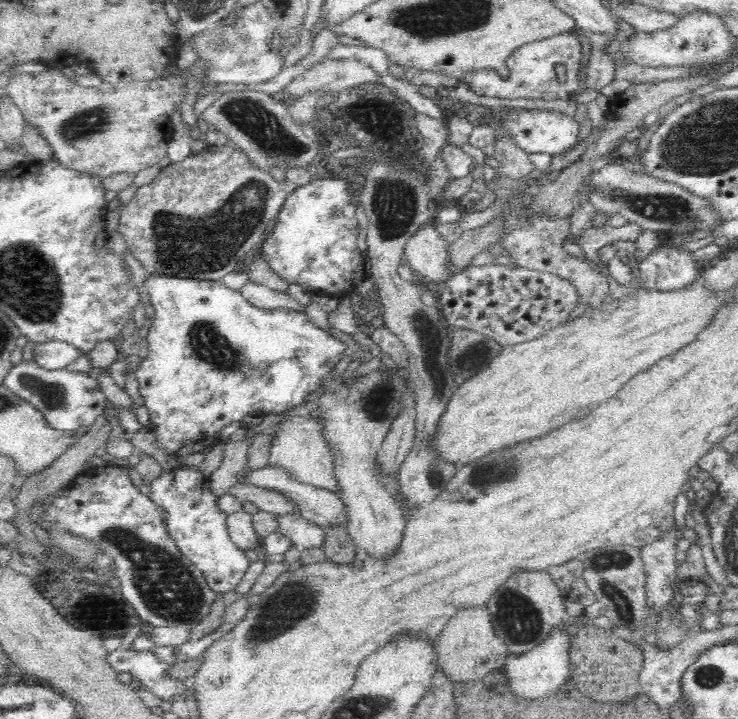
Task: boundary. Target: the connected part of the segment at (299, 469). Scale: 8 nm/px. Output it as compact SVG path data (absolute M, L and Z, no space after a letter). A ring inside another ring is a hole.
M292 416L284 422L274 425L276 438L272 442L273 450L268 460L268 467L280 467L294 479L316 488L324 488L338 494L342 487L334 475L337 464L337 454L330 447L328 439L324 437L326 425L320 419L310 416Z

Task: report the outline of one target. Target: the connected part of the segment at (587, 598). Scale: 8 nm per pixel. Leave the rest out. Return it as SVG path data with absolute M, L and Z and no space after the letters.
M579 558L552 565L547 568L564 599L569 599L583 607L597 602L595 594L588 588L583 577L582 561Z

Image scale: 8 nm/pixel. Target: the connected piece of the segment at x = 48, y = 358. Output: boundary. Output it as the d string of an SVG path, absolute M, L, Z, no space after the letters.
M63 341L35 343L33 360L46 370L66 369L82 352Z

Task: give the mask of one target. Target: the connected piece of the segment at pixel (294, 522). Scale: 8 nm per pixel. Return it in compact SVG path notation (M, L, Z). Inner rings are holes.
M301 514L278 515L278 519L280 519L278 530L282 531L299 551L306 548L323 548L326 531L319 524L304 518Z

